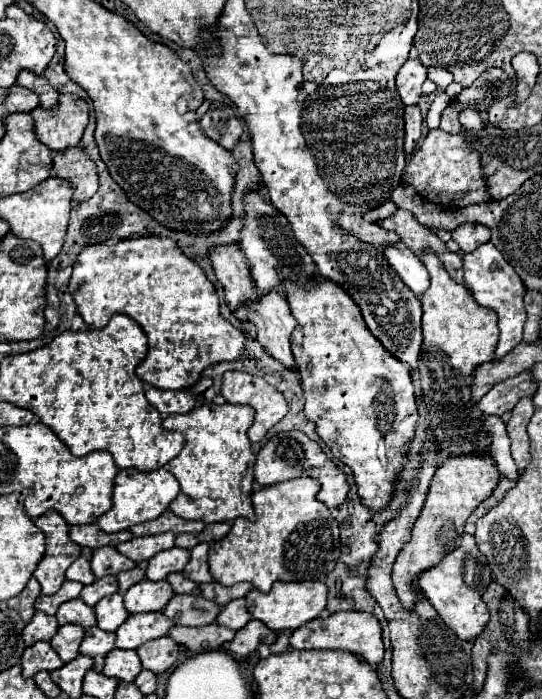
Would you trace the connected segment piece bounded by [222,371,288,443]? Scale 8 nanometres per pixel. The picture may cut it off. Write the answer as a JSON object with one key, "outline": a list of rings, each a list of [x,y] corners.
{"outline":[[[240,371],[224,373],[222,397],[228,403],[250,405],[256,409],[256,421],[248,429],[248,437],[252,443],[262,441],[270,427],[282,421],[284,415],[288,413],[288,403],[284,395],[280,395],[262,377],[254,377]]]}

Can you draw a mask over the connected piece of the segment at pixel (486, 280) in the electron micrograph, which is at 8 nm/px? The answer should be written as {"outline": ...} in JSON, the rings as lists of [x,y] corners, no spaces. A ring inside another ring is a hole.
{"outline":[[[492,243],[480,245],[480,249],[464,254],[464,279],[472,289],[472,295],[478,301],[478,305],[490,307],[498,315],[498,327],[500,327],[500,341],[496,347],[496,361],[498,361],[522,341],[522,329],[526,321],[526,309],[522,303],[522,297],[526,291],[524,283],[520,281],[512,265],[504,261],[502,253],[494,249]]]}

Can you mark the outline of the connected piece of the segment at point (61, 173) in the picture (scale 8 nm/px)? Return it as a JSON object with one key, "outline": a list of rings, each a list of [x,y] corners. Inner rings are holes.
{"outline":[[[70,147],[56,153],[52,173],[74,185],[74,201],[88,201],[98,191],[96,163],[80,149]]]}

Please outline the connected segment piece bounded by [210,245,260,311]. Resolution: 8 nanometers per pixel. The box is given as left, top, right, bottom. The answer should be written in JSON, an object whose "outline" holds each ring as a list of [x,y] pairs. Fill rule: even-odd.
{"outline":[[[226,245],[220,249],[214,249],[210,253],[210,261],[214,265],[216,277],[224,287],[226,303],[230,311],[236,311],[238,307],[246,305],[248,301],[260,299],[256,293],[256,283],[250,273],[248,259],[242,251],[238,251],[236,245]]]}

